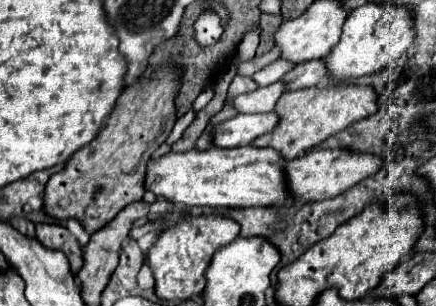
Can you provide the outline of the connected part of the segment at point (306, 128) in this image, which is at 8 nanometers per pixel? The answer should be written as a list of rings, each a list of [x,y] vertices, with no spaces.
[[[331,85],[287,91],[275,105],[275,113],[279,117],[277,127],[265,135],[259,135],[255,141],[251,141],[251,145],[271,147],[279,151],[285,161],[291,161],[307,149],[323,143],[323,139],[335,135],[335,131],[347,127],[347,123],[355,123],[355,119],[365,119],[367,115],[373,115],[375,107],[375,91],[359,85]]]

